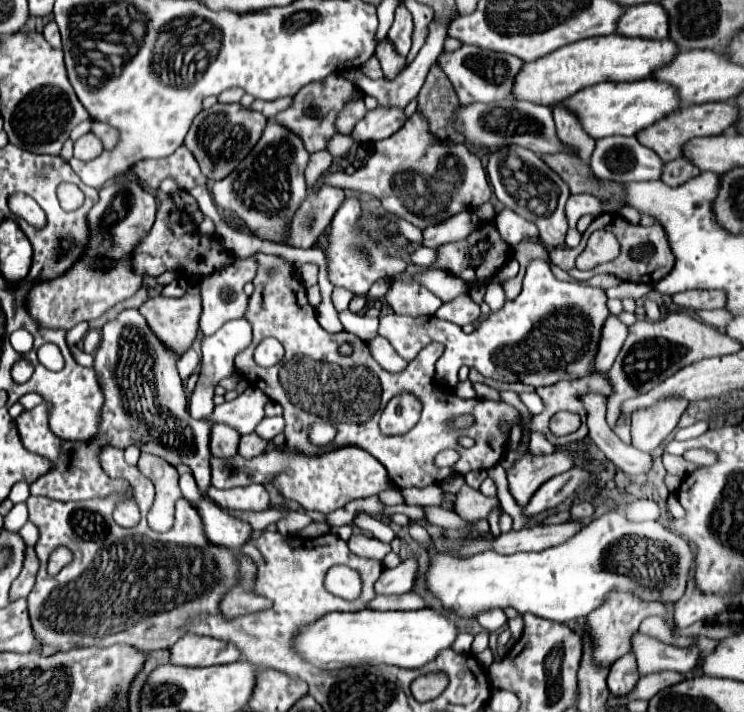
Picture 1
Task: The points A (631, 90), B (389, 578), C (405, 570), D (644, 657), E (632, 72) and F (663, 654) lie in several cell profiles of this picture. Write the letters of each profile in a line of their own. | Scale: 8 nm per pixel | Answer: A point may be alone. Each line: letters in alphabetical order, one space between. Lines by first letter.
A
B C
D F
E

